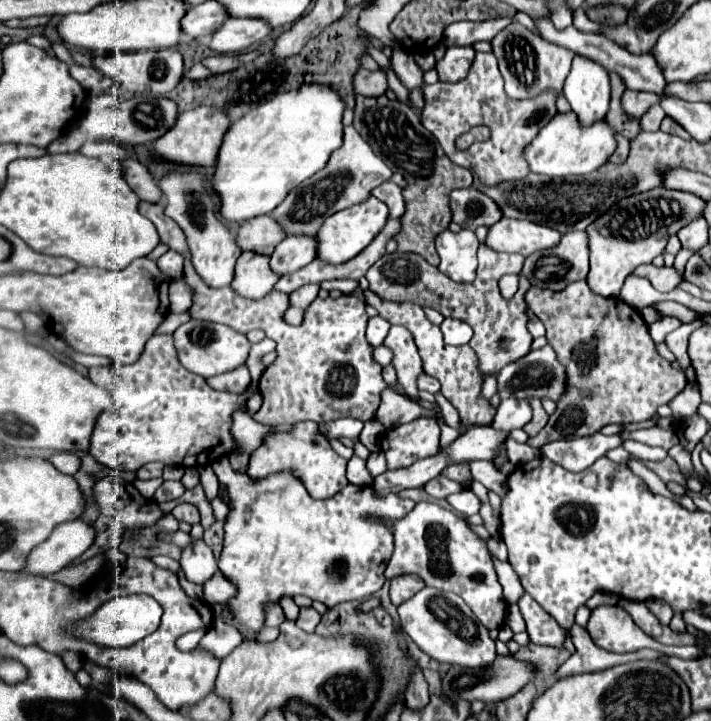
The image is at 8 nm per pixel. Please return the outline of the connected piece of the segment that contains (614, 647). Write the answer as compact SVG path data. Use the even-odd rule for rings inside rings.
M598 606L586 626L592 642L608 652L634 652L640 648L658 650L658 642L646 636L632 616L620 606Z

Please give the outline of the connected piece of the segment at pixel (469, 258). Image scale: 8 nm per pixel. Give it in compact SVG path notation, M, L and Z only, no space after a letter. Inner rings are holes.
M468 228L460 230L458 234L450 230L438 234L436 250L440 256L440 272L452 278L454 282L474 282L478 266L476 248L476 234Z

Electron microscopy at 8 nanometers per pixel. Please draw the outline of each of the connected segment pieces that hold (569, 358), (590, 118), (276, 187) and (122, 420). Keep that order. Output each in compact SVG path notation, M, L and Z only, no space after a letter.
M586 282L568 284L562 292L530 286L524 298L528 308L546 326L548 344L554 348L560 364L566 368L566 392L562 400L558 400L556 412L550 414L548 424L528 440L530 446L540 448L560 438L590 436L602 426L614 422L644 422L656 414L658 406L668 404L686 386L686 376L680 370L674 370L668 360L658 356L640 312L628 306L624 300L598 296L590 292L590 286Z
M576 56L564 84L564 96L584 126L604 120L610 102L608 72L600 64Z
M304 84L270 98L232 122L222 140L212 176L214 192L222 202L222 220L240 224L268 214L294 186L322 170L330 154L342 144L342 112L344 104L336 90L322 84Z
M170 334L152 336L146 342L146 348L142 356L128 366L118 364L106 364L98 368L90 368L90 380L110 392L114 404L110 410L104 410L96 418L96 426L90 438L88 452L102 464L114 468L114 470L138 470L140 466L148 462L162 462L162 464L176 464L176 466L204 466L216 460L218 456L234 452L234 440L230 436L230 422L232 412L236 406L244 400L240 394L228 394L228 392L214 392L206 380L194 372L188 372L182 368L182 364L176 358L176 350L172 344Z

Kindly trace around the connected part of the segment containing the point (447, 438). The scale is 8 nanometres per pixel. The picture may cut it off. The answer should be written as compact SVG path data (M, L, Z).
M436 408L436 414L438 414L438 424L440 424L440 428L442 428L442 440L440 440L440 444L442 444L442 446L448 446L448 444L452 444L452 440L456 440L456 436L460 436L460 434L458 434L458 430L454 430L454 428L450 428L448 424L442 422L440 408Z

